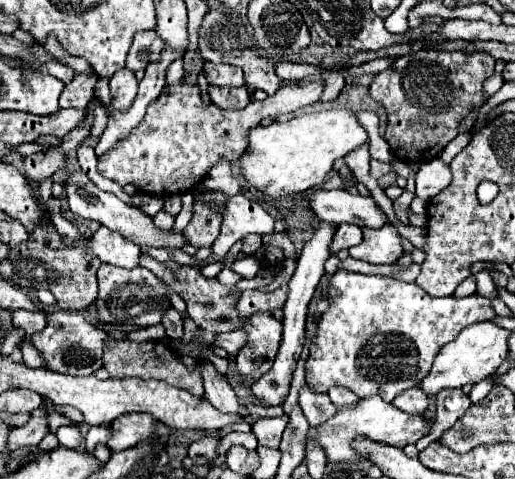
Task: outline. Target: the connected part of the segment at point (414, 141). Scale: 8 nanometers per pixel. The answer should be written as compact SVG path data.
M419 49L417 53L399 57L391 67L381 71L369 91L371 97L381 103L381 107L387 113L387 127L385 127L385 139L393 151L393 155L405 163L425 163L435 159L445 145L457 135L457 129L461 121L473 111L485 105L487 97L483 93L483 81L489 79L495 73L495 59L485 57L485 53L473 53L463 55L457 51L425 51Z

